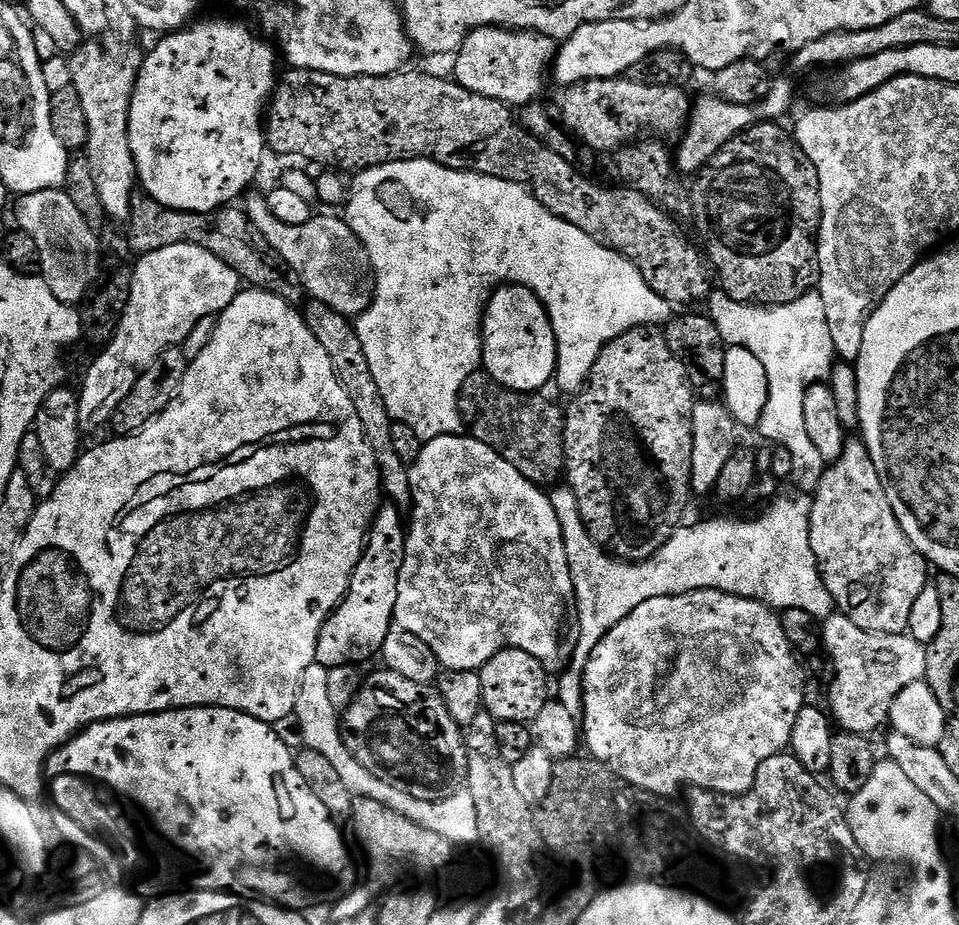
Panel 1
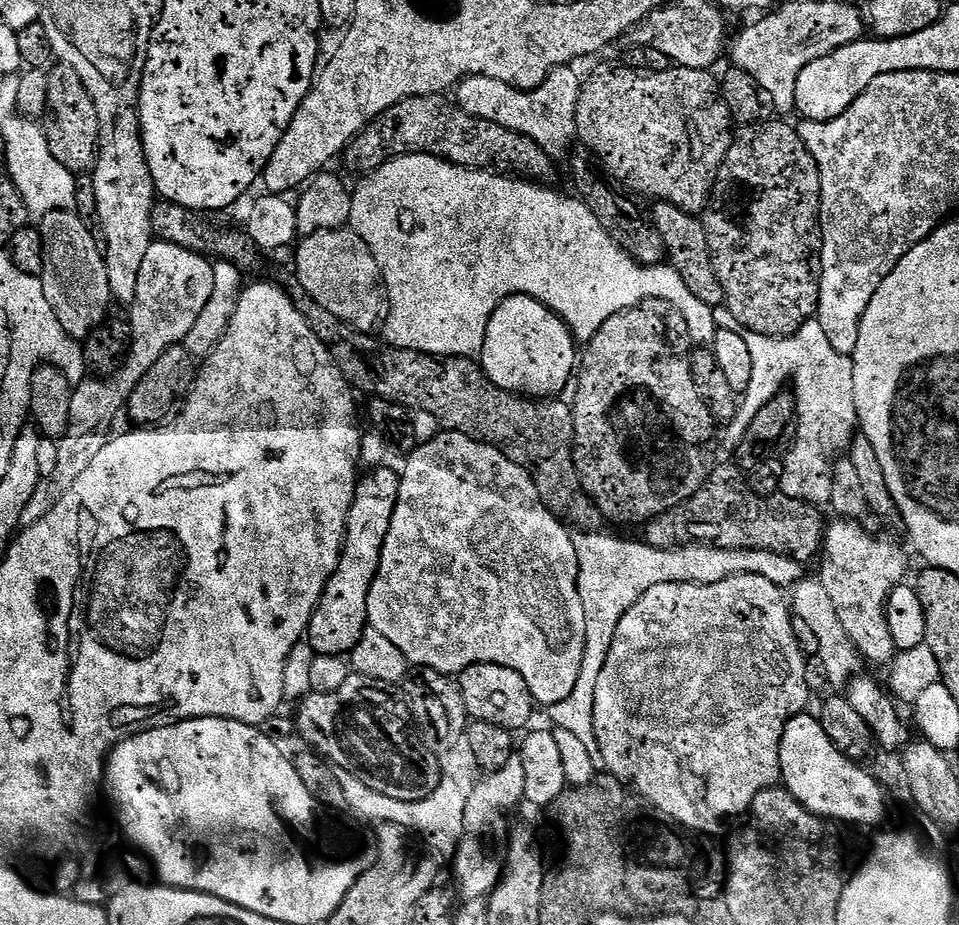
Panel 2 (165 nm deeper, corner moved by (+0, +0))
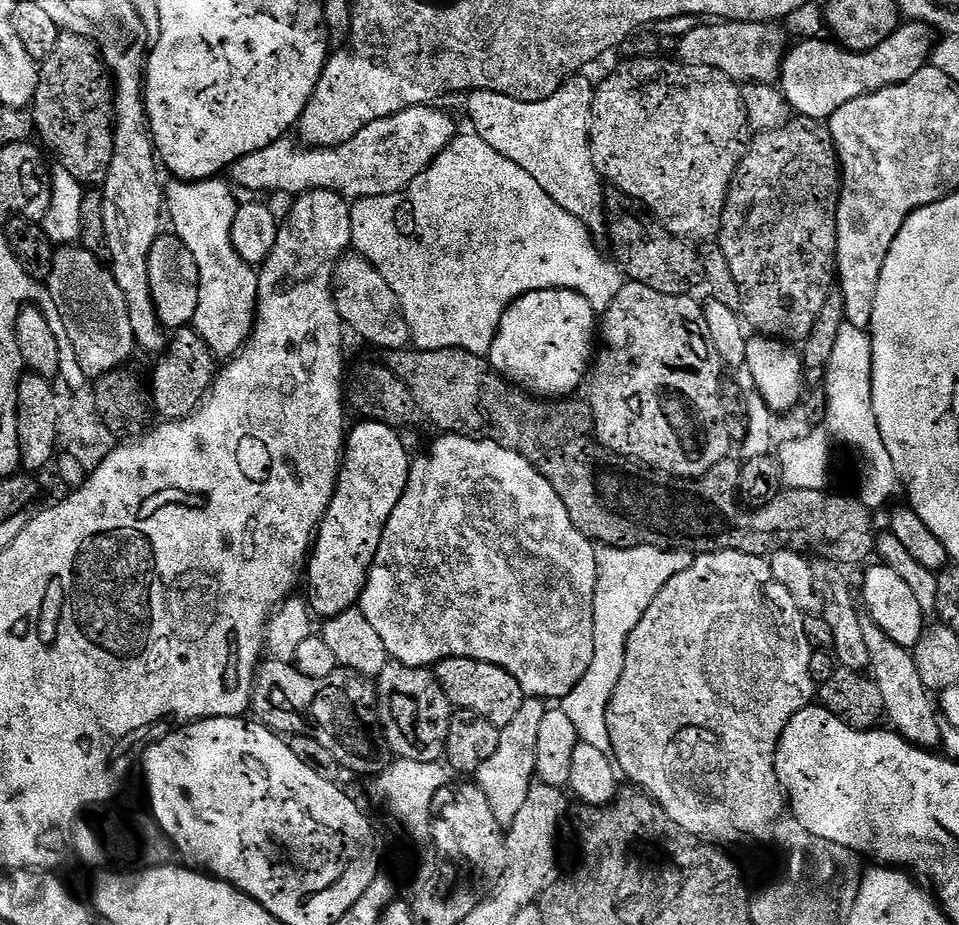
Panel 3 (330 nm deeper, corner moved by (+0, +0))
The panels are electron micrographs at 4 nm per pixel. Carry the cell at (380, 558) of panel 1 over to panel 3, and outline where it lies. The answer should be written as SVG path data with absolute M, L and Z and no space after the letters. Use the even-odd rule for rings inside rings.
M373 420L351 425L344 441L344 458L334 498L316 529L306 565L306 603L317 617L337 616L357 607L368 581L368 569L378 554L382 534L394 506L408 485L410 455L395 428Z

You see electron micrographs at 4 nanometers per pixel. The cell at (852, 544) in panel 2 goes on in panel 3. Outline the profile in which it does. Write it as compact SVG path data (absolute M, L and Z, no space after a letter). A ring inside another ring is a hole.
M861 619L862 635L870 654L868 668L873 682L882 693L882 706L891 731L898 733L904 740L916 744L919 748L936 750L940 748L940 725L934 711L934 696L922 682L916 666L916 657L909 649L898 646L877 624L870 619ZM932 708L933 712L932 713ZM936 716L937 720L936 720Z

